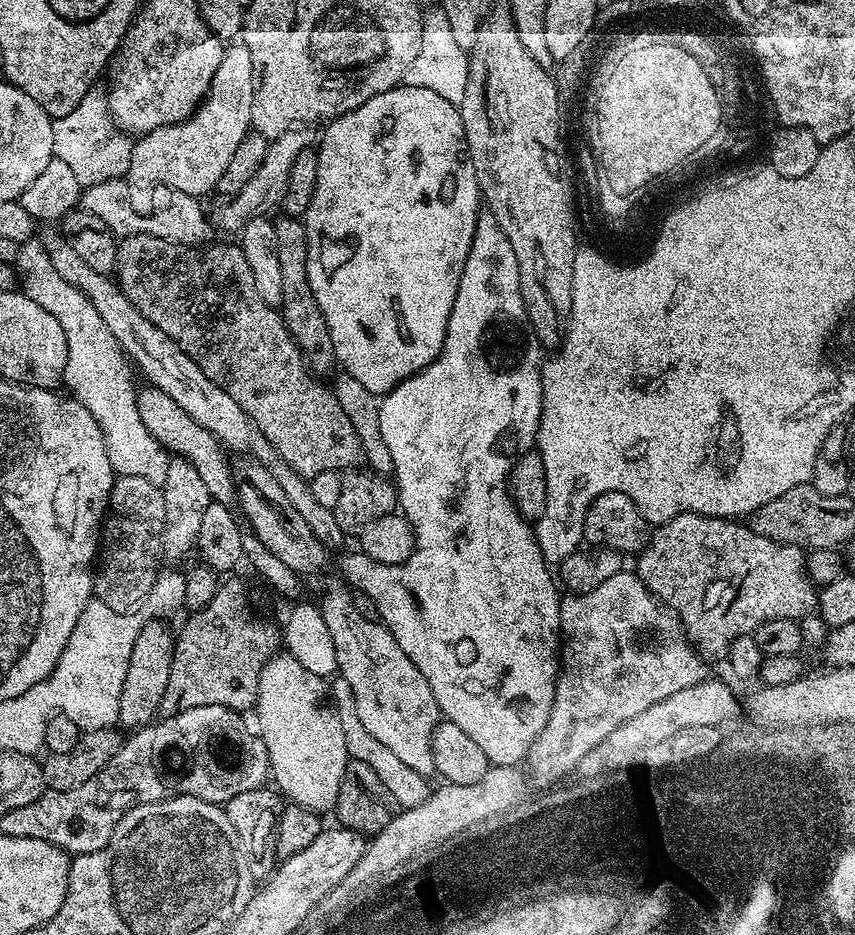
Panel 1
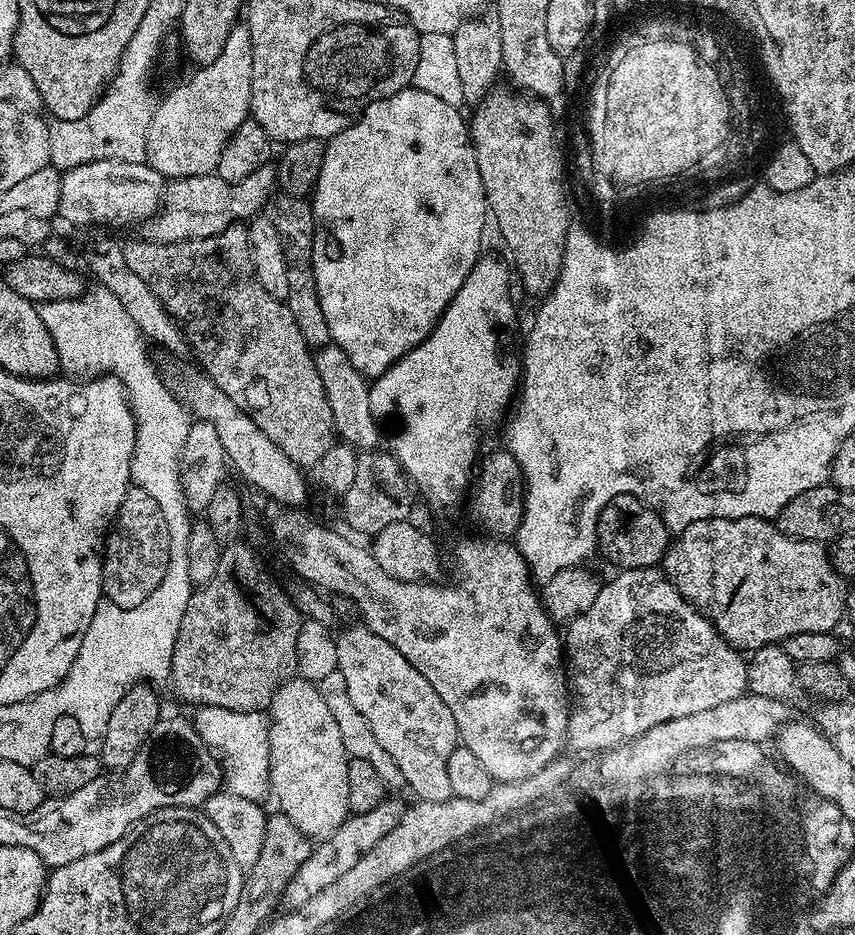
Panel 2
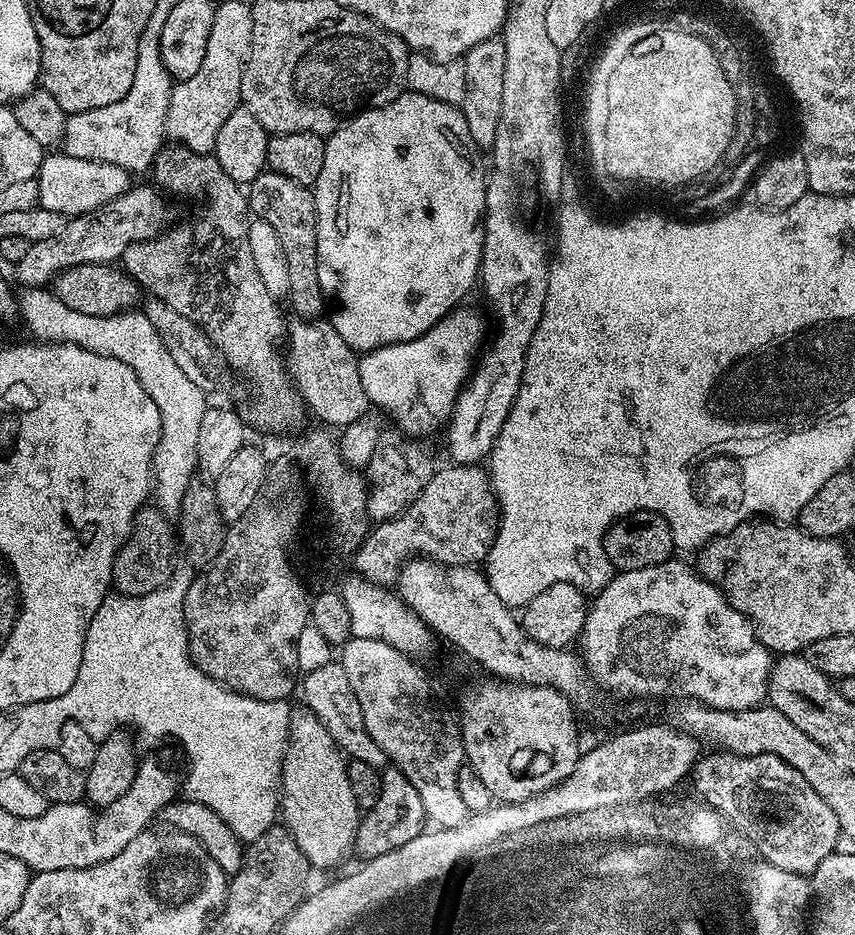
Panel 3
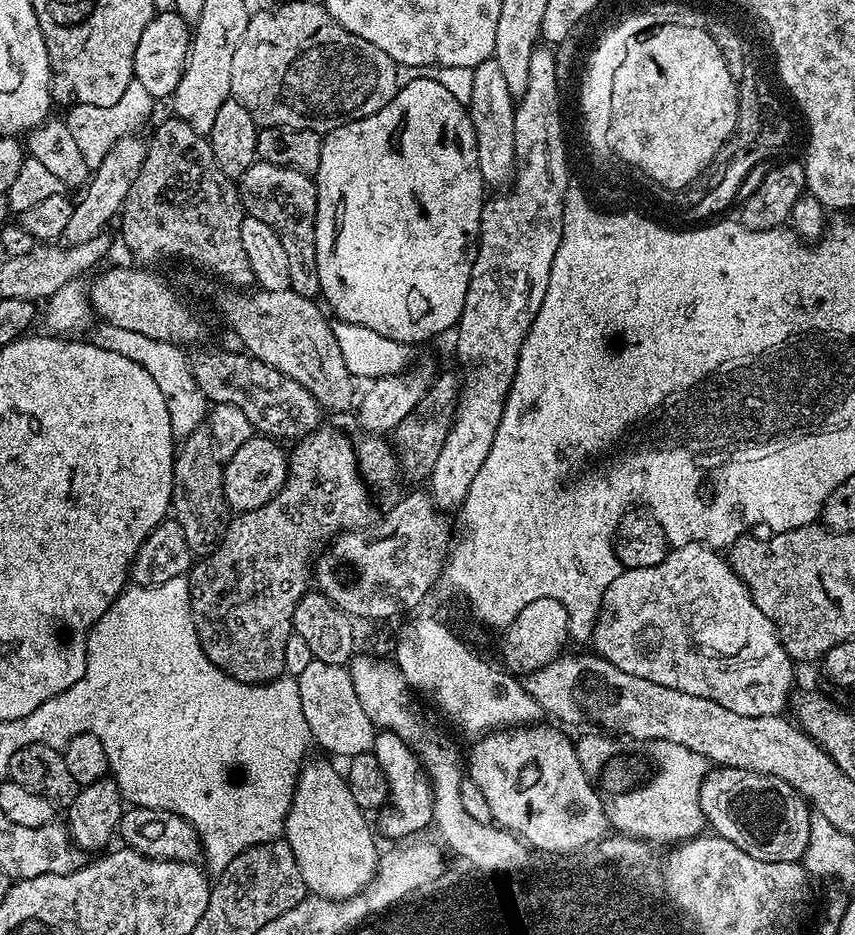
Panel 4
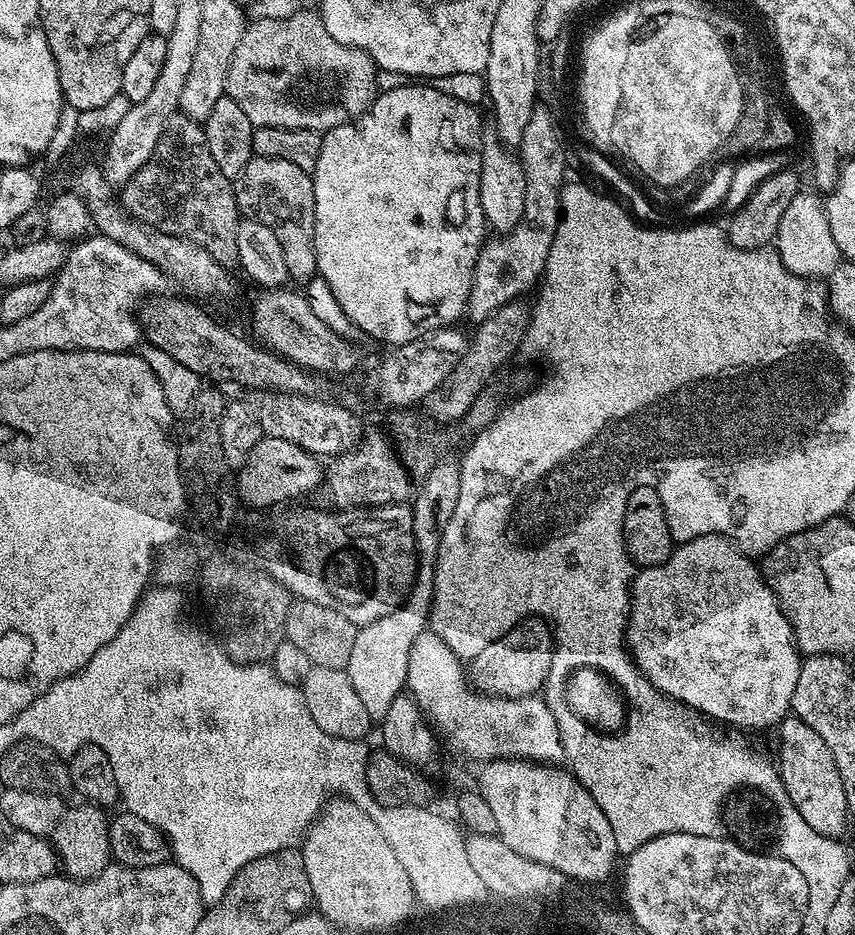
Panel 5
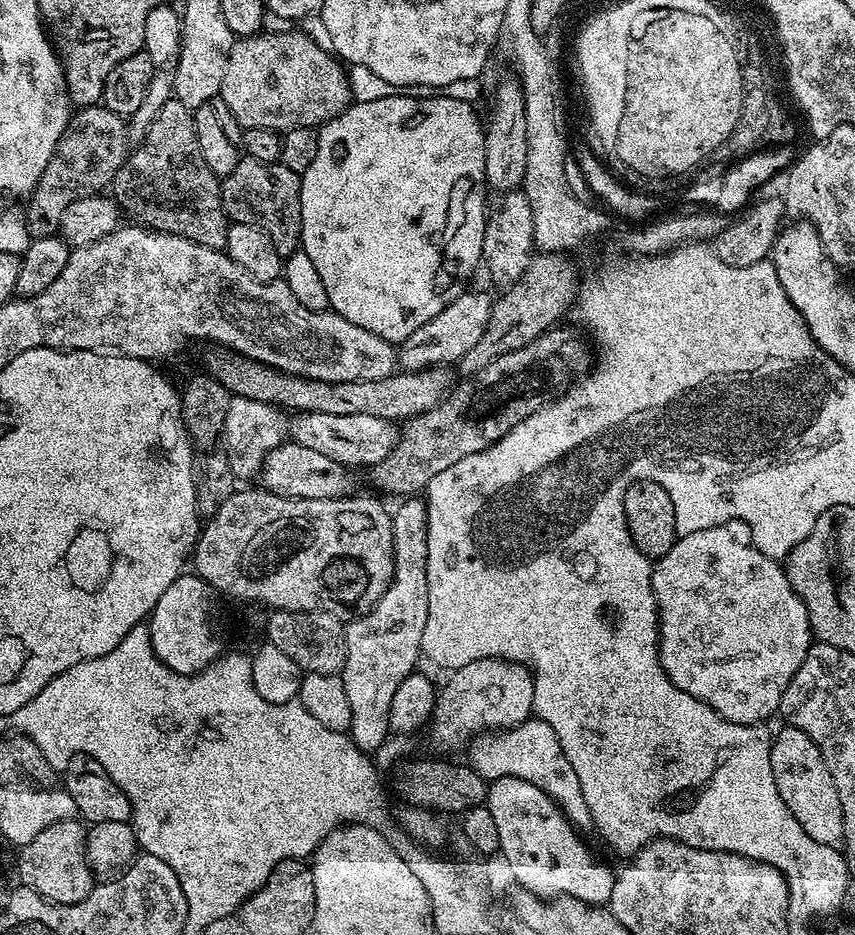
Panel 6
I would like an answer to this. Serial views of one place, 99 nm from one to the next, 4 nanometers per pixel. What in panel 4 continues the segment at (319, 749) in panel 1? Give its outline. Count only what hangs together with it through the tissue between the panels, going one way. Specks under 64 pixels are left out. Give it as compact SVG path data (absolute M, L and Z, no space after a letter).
M312 759L305 763L296 779L294 798L284 823L284 836L290 850L294 850L305 889L311 895L325 896L328 900L348 900L371 882L376 875L378 851L368 820L358 802L354 802L347 779L336 773L334 765Z

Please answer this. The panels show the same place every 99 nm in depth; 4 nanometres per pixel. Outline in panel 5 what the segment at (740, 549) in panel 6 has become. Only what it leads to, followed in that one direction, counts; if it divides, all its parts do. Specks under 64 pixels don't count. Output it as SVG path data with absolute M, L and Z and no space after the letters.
M699 536L673 547L670 558L666 558L666 562L658 566L640 568L633 575L630 585L632 606L628 609L626 647L632 656L632 661L642 670L648 681L665 696L671 696L672 699L680 701L681 704L695 710L712 722L721 720L722 723L733 724L736 728L771 728L772 730L789 715L794 698L794 686L798 686L802 653L796 647L792 627L786 614L780 609L774 590L764 580L763 571L758 567L757 561L755 564L751 559L755 560L747 551L737 547L727 536Z

